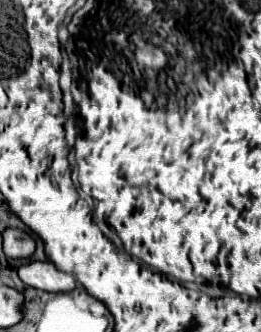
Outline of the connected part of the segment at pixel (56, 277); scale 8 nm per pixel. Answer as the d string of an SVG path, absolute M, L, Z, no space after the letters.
M27 262L19 266L17 274L27 286L43 292L69 292L75 288L75 278L57 270L51 262Z

